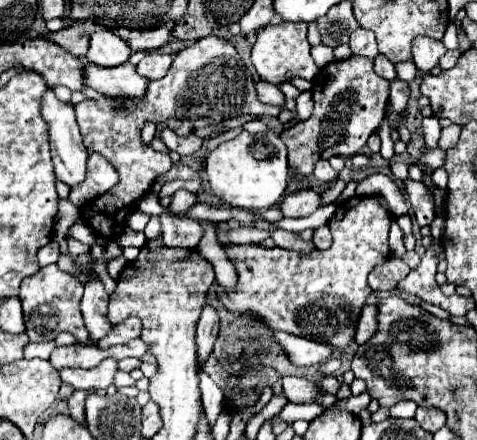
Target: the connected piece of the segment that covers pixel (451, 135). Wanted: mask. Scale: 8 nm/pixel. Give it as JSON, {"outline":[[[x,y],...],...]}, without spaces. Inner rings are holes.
{"outline":[[[451,124],[449,128],[443,128],[443,132],[441,132],[441,140],[439,140],[439,146],[441,146],[443,150],[453,148],[453,146],[457,144],[457,140],[459,140],[459,132],[461,132],[461,126],[459,126],[459,124]]]}

